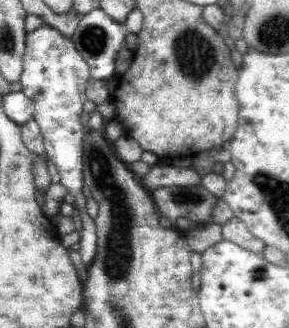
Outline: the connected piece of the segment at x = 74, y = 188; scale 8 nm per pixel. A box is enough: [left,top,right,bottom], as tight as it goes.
[18,25,97,267]

